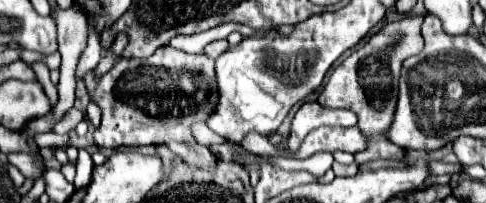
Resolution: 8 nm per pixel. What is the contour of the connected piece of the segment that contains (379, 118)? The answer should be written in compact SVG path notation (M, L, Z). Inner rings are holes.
M404 16L400 20L388 22L370 36L370 40L354 50L330 76L328 84L324 86L322 94L318 96L320 106L324 108L348 108L356 112L358 116L358 126L366 136L372 136L372 142L368 150L362 154L366 156L356 156L358 164L378 160L378 158L396 158L402 160L406 150L388 144L384 140L384 132L392 122L394 110L396 110L396 100L398 100L398 78L400 78L400 68L402 62L408 56L418 54L424 48L424 38L420 36L420 24L424 22L424 16Z

